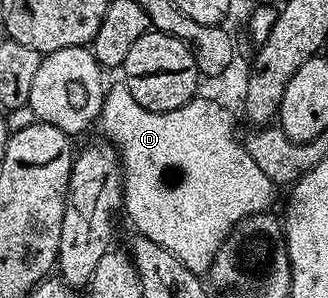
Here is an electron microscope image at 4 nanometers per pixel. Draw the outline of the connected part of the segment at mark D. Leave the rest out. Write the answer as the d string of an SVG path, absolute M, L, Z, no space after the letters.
M116 83L112 90L109 88L105 92L101 105L98 128L108 136L105 138L116 146L116 152L120 154L124 174L123 212L128 212L139 236L158 243L158 247L166 247L166 251L186 263L186 267L197 275L207 274L214 263L214 255L237 223L273 208L272 181L266 171L261 171L258 163L250 159L238 137L236 141L232 134L232 116L218 103L198 96L174 111L146 111L146 107L142 107L122 83Z

